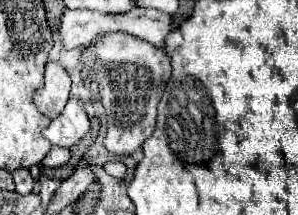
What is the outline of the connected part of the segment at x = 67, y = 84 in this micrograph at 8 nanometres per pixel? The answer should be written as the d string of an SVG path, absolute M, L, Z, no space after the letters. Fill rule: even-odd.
M49 62L45 66L45 86L35 96L35 104L47 118L53 120L63 112L69 98L69 90L71 90L71 78L65 72L65 68L61 68L55 62Z

